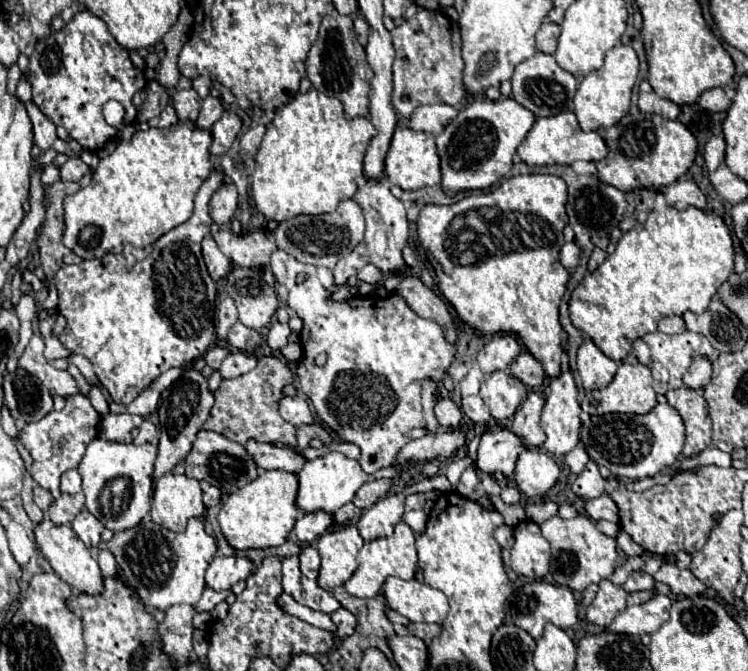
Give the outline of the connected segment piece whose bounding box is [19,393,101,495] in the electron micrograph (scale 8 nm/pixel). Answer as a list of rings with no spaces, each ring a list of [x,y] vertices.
[[[71,395],[65,399],[67,405],[61,411],[47,413],[39,423],[29,423],[19,433],[19,441],[29,449],[33,457],[31,465],[31,477],[53,495],[59,493],[59,477],[67,471],[79,465],[85,447],[99,435],[97,425],[101,423],[101,415],[93,409],[89,399],[85,395]]]

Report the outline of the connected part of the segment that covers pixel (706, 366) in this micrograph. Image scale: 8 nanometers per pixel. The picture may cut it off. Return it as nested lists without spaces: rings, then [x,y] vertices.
[[[695,359],[689,371],[683,375],[683,385],[689,389],[703,389],[711,381],[711,363],[709,359]]]

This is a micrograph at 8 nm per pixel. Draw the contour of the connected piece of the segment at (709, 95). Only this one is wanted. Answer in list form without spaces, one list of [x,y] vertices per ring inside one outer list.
[[[717,87],[717,89],[709,89],[705,91],[701,97],[699,97],[699,105],[705,109],[705,111],[727,111],[727,107],[731,105],[731,99],[727,97],[727,93]]]

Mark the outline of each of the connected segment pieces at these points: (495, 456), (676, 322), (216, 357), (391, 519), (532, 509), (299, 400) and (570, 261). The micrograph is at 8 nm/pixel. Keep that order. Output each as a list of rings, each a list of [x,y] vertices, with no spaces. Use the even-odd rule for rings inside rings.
[[[487,431],[479,443],[475,467],[485,473],[501,471],[505,477],[509,477],[515,471],[515,463],[521,451],[525,451],[525,445],[513,431]]]
[[[673,315],[673,317],[663,317],[659,321],[659,331],[661,333],[683,333],[685,331],[685,323],[681,317]]]
[[[215,345],[215,347],[211,347],[211,349],[205,353],[205,361],[207,361],[209,367],[219,369],[221,363],[223,363],[223,359],[225,359],[227,355],[229,355],[229,349],[225,349],[225,347],[221,347],[221,345]]]
[[[395,493],[379,499],[371,509],[363,511],[357,527],[365,541],[373,541],[379,537],[393,535],[395,525],[403,519],[405,513],[405,495]]]
[[[547,501],[547,503],[541,504],[528,504],[525,507],[526,518],[535,521],[535,523],[543,523],[547,519],[551,519],[558,514],[559,506],[553,501]]]
[[[301,395],[295,397],[283,397],[283,401],[279,403],[279,413],[285,421],[289,421],[295,427],[301,425],[313,425],[315,419],[311,415],[311,409],[307,405],[307,399],[303,399]]]
[[[565,243],[561,253],[559,253],[559,261],[567,267],[567,269],[575,269],[579,265],[579,247],[575,243]]]

